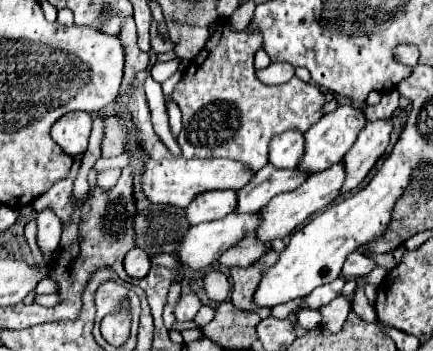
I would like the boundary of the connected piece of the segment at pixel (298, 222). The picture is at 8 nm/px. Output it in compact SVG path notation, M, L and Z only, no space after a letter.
M335 163L333 167L329 167L321 173L313 173L301 187L273 197L261 209L261 225L257 229L257 239L263 243L269 243L271 239L283 239L283 237L291 235L297 227L301 227L305 223L305 219L309 219L309 215L327 209L331 205L331 201L339 199L343 183L345 183L345 167L343 167L343 163Z

